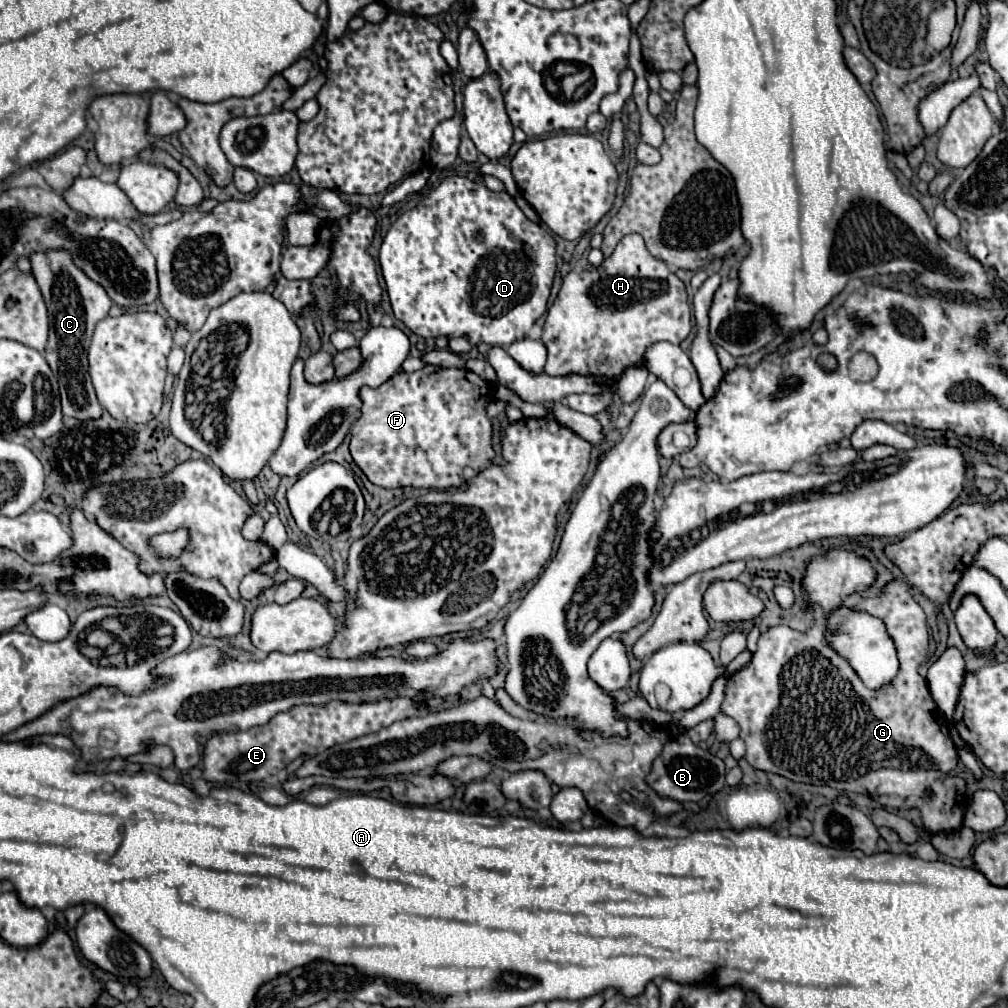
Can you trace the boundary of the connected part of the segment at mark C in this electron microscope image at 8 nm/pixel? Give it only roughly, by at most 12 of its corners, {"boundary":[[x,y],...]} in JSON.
{"boundary":[[63,251],[31,255],[63,415],[99,419],[87,349],[111,299]]}

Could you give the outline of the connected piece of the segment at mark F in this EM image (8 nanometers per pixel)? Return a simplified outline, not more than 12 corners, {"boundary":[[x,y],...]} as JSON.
{"boundary":[[425,365],[363,385],[373,485],[457,489],[491,465],[493,383]]}

